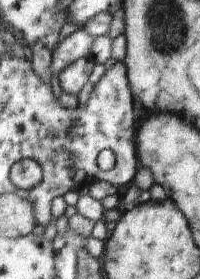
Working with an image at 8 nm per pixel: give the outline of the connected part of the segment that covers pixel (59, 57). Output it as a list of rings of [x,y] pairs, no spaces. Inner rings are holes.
[[[79,29],[58,42],[58,47],[54,49],[49,65],[51,69],[51,82],[49,84],[56,99],[59,99],[62,90],[59,82],[60,72],[73,61],[91,55],[90,47],[92,47],[93,41],[94,38],[86,33],[86,30]]]

